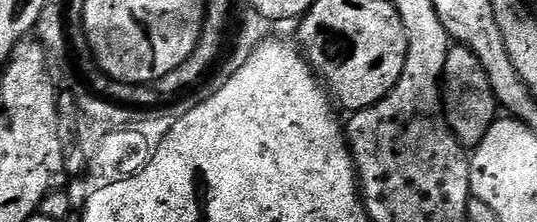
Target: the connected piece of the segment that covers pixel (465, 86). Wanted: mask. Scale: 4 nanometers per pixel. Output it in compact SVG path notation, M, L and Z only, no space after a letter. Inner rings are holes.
M459 44L449 45L442 79L442 101L444 119L461 146L474 148L486 140L486 132L490 132L492 123L498 118L498 103L478 56L474 56L470 48Z

